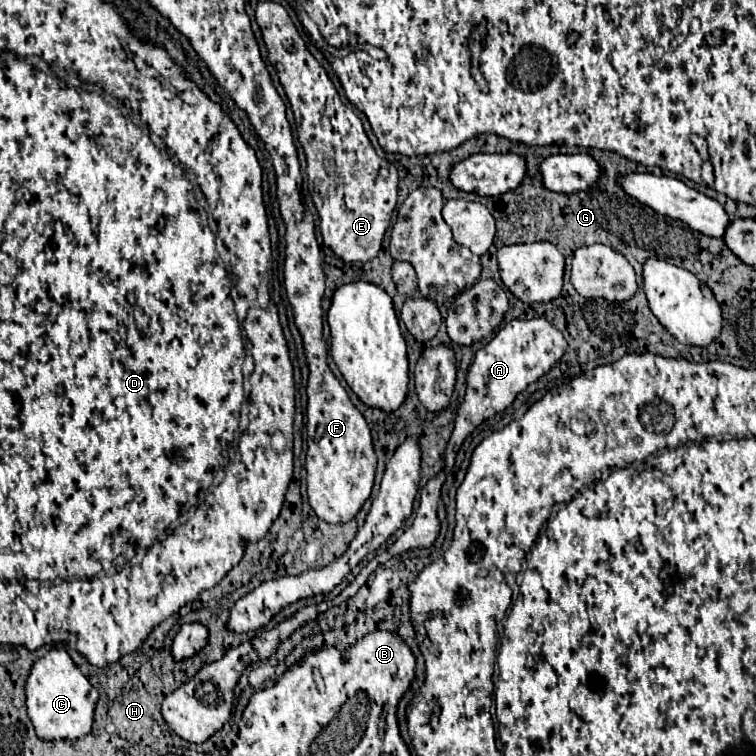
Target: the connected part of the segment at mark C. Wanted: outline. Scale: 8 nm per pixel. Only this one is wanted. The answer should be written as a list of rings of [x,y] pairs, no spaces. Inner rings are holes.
[[[52,648],[42,656],[28,676],[26,704],[28,716],[36,728],[36,734],[44,740],[78,740],[92,730],[94,708],[98,702],[98,690],[74,664],[64,648]]]

